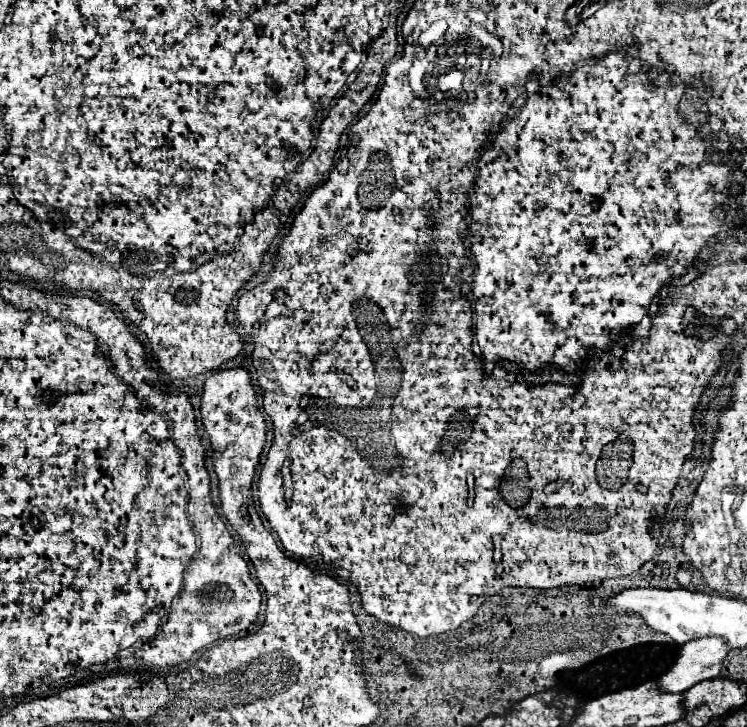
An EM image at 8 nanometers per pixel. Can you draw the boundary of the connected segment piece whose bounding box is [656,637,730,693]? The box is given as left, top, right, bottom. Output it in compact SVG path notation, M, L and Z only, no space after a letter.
M704 637L684 643L678 649L678 659L674 659L674 667L662 673L656 683L662 691L684 693L692 685L714 679L722 667L722 661L730 649L720 637Z

